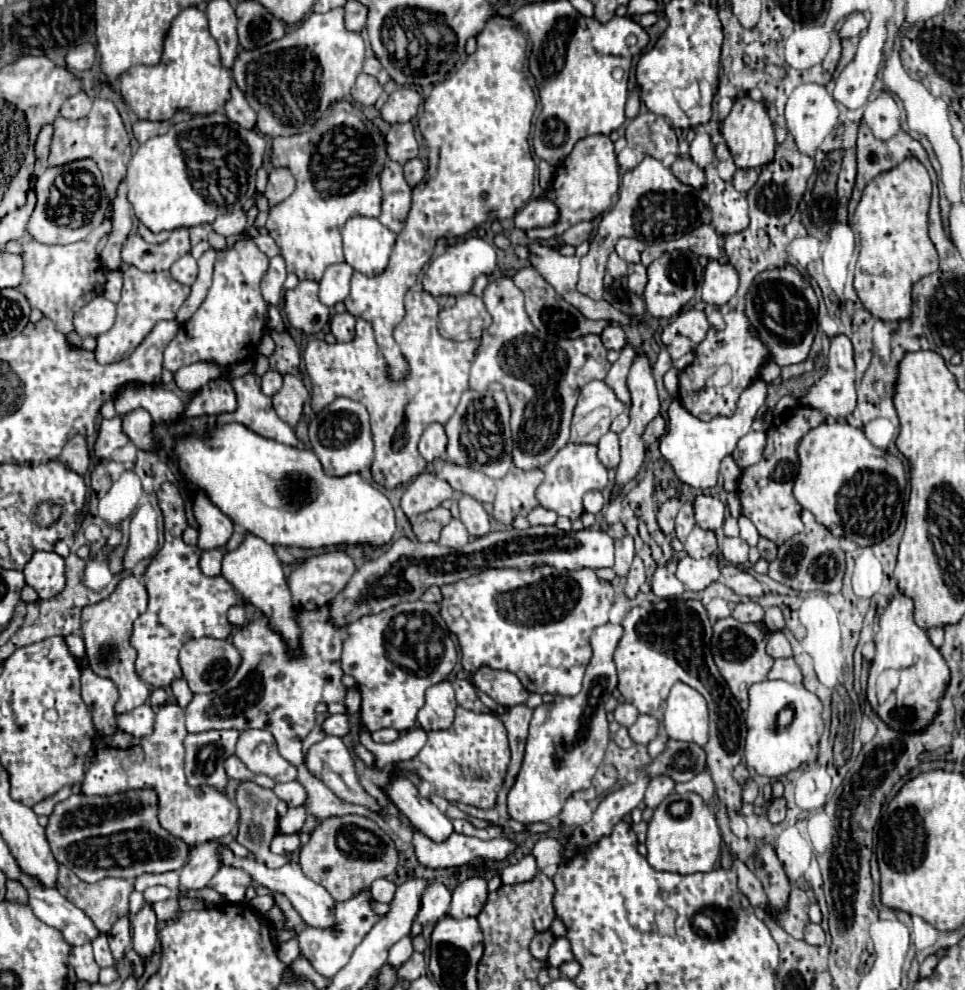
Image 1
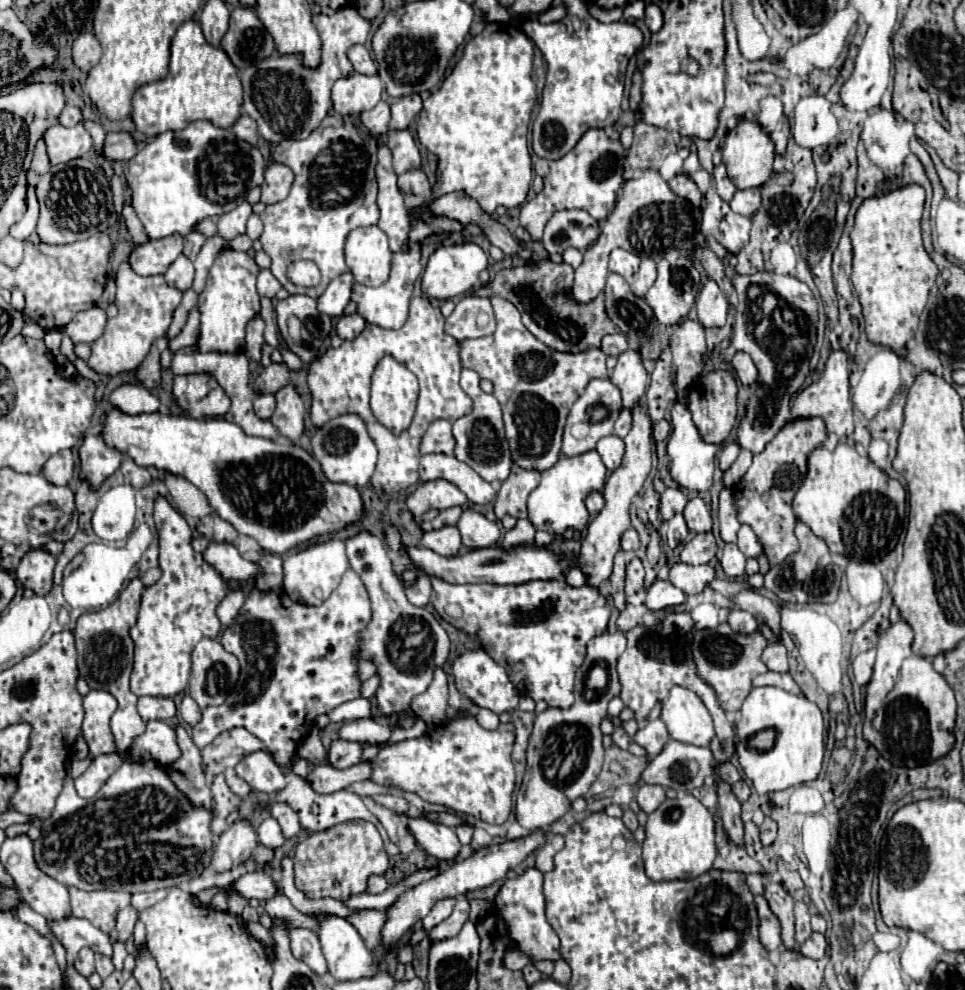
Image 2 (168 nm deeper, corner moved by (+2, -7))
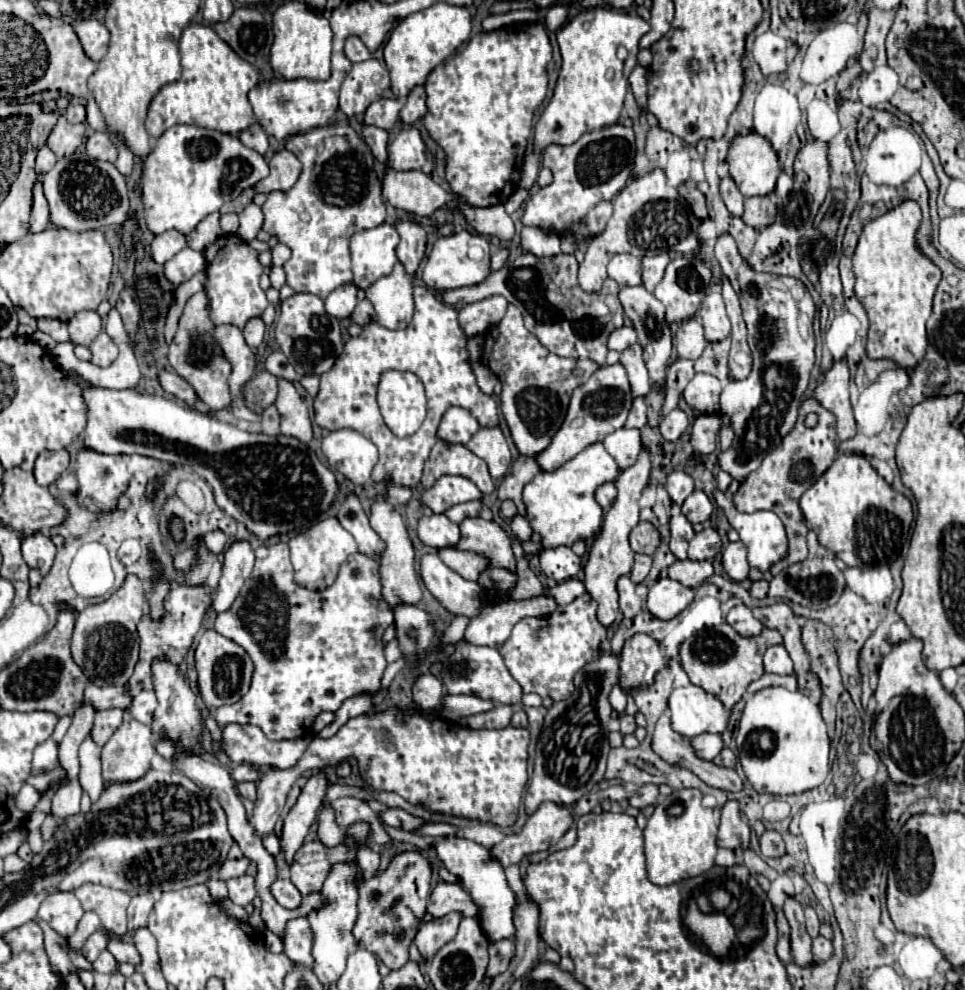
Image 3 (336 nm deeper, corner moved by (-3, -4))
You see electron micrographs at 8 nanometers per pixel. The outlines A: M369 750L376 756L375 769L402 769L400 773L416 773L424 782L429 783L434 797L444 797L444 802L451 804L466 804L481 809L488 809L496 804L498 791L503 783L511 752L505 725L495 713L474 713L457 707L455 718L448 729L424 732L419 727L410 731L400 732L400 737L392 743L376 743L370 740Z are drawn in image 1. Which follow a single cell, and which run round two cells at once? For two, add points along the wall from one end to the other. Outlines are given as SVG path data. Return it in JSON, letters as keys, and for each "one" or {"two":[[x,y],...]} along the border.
{"A":{"two":[[427,732],[423,747],[411,759],[405,759],[397,765]]}}

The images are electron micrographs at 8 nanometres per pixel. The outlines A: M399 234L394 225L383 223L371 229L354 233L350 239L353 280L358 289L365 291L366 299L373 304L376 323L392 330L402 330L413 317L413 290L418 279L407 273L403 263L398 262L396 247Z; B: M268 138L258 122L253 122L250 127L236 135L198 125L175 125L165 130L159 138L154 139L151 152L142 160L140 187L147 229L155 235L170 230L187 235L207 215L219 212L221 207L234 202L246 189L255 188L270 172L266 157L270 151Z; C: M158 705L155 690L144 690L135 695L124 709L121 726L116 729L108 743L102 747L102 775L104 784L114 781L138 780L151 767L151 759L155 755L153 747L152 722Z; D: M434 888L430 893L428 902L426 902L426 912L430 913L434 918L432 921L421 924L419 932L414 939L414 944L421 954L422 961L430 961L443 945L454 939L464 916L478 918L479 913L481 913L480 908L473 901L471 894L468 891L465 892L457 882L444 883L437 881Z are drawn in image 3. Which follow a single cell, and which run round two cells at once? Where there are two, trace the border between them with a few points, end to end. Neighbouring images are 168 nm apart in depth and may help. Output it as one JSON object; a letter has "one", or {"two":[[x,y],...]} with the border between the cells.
{"A":{"two":[[397,261],[390,273],[381,276],[364,290]]},"B":{"two":[[238,134],[238,137],[247,146],[265,155]]},"C":{"two":[[127,707],[127,710],[136,720],[151,726]]},"D":{"two":[[463,916],[459,911],[454,911],[434,918]]}}

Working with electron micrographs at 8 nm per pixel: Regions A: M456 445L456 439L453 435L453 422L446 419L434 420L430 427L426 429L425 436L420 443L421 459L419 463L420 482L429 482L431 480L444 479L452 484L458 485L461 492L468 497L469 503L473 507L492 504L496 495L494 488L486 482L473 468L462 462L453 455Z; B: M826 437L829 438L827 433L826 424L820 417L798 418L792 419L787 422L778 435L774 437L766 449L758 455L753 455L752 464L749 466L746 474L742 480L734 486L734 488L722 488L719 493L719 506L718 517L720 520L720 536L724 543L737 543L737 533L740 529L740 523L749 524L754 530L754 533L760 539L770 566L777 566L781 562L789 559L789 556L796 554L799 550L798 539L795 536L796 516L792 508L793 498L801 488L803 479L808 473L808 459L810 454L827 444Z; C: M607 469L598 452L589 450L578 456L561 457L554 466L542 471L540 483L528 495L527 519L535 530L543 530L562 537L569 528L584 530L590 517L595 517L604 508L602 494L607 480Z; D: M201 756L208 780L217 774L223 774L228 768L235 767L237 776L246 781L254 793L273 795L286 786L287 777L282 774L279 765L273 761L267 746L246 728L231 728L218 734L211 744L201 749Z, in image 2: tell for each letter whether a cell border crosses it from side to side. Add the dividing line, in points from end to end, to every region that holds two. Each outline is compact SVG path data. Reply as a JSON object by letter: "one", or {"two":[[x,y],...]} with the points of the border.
{"A":{"two":[[421,455],[431,452],[452,455]]},"B":{"two":[[731,489],[736,518],[741,522]]},"C":{"two":[[601,491],[593,490],[584,499],[587,512],[591,516]]},"D":{"two":[[270,755],[263,750],[254,751],[243,758],[235,767]]}}

